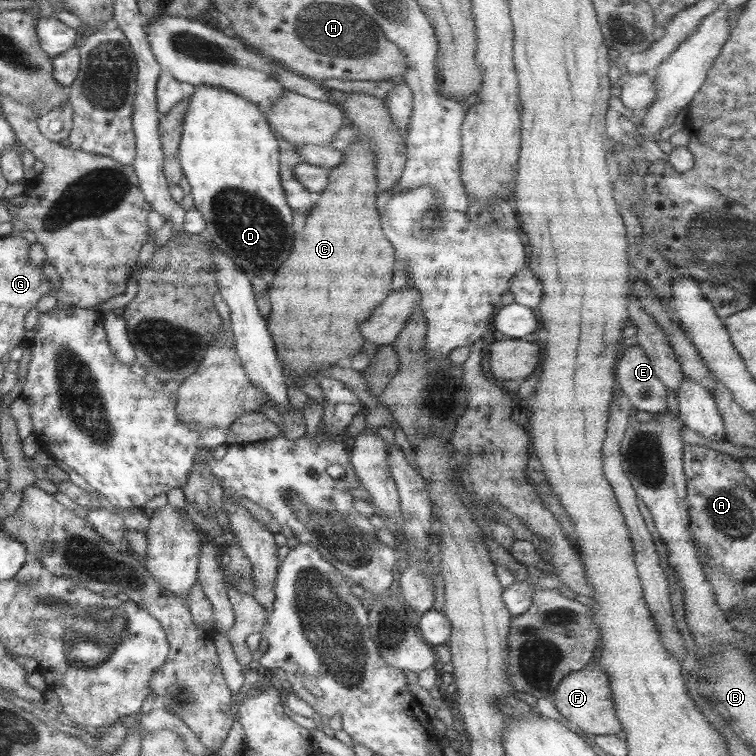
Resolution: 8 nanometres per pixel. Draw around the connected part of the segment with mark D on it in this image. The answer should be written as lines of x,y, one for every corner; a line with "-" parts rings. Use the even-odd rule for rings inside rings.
194,86
194,92
188,98
188,108
186,108
186,114
184,114
182,120
182,134
178,152
180,167
182,167
184,178
186,178
190,187
192,187
190,196
192,196
192,200
195,203
194,208
197,212
202,214
206,222
204,231
200,233
201,236
206,237
211,244
217,247
217,250
220,250
229,260
232,260
234,264
238,264
250,279
254,278
254,276
262,278
264,274
272,274
272,278
274,278
274,273
279,270
279,266
282,264
282,254
284,254
284,250
290,250
290,248
292,248
292,242
294,242
292,222
295,212
288,206
284,188
282,187
279,174
279,141
273,134
267,117
261,112
260,108
256,106
256,104
252,104
250,100
244,100
244,98
238,96
238,94
222,90
222,88
216,88
216,86

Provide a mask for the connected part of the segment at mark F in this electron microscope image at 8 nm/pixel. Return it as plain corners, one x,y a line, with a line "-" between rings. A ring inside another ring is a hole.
594,665
568,674
555,689
553,698
558,713
587,736
610,736
622,731
614,712
610,679

